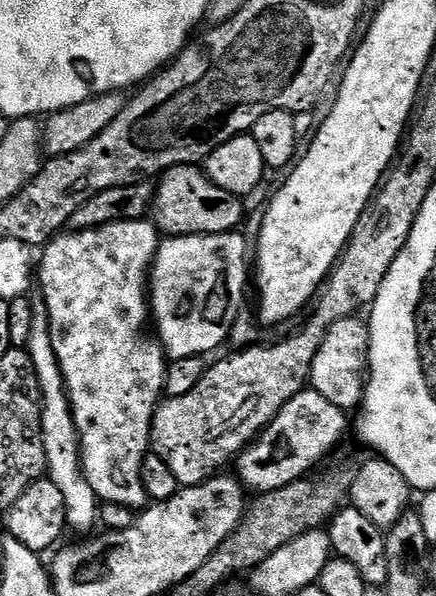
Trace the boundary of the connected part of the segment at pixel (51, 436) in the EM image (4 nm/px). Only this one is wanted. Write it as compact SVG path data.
M40 302L32 308L32 325L26 351L32 355L36 373L40 378L40 389L44 391L44 441L48 454L48 472L52 481L62 490L68 507L68 522L80 532L88 532L100 520L100 508L96 491L84 477L84 465L80 459L80 437L76 434L76 423L72 419L72 405L64 384L64 375L60 372L60 363L56 360L52 345L52 327L48 324L48 310Z

